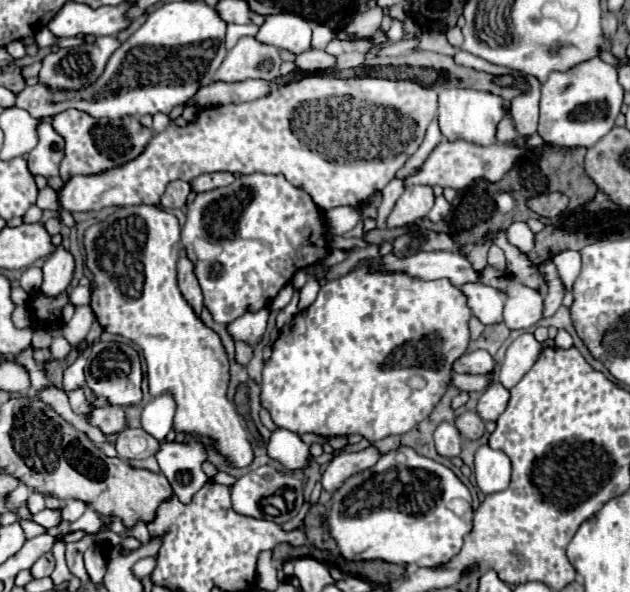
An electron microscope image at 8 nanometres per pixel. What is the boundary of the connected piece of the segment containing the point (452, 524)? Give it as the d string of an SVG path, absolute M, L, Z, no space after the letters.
M400 448L396 450L394 454L388 452L384 456L380 456L380 460L376 462L376 466L348 478L344 482L344 486L332 494L332 500L330 500L330 516L328 516L328 526L330 526L330 534L332 538L338 542L338 548L342 552L342 556L346 560L384 560L384 562L392 562L392 564L416 564L416 566L438 566L438 564L444 564L448 562L452 556L456 556L462 548L462 542L464 542L464 536L472 530L472 516L474 516L474 510L472 510L472 496L470 496L470 490L458 480L458 476L446 468L444 464L438 464L430 458L424 458L420 454L416 454L412 448Z

